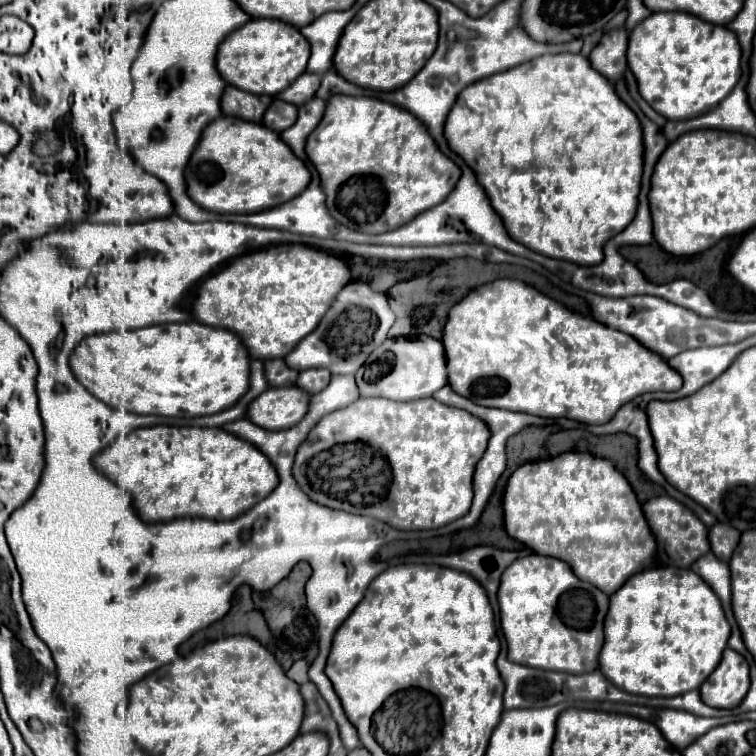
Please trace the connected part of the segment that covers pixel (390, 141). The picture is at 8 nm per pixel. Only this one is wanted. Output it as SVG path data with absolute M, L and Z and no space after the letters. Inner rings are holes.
M332 95L320 125L308 137L306 153L320 173L330 215L338 223L362 233L384 233L412 221L418 213L442 203L460 179L460 167L438 149L418 117L374 97Z

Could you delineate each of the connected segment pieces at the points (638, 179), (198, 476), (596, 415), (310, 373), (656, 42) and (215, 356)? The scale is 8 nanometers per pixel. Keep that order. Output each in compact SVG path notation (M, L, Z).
M558 53L558 55L542 55L508 71L496 73L488 79L480 79L468 85L458 101L454 103L444 129L452 151L456 151L476 173L480 185L486 189L492 207L502 217L504 227L518 243L524 243L536 253L546 257L572 261L576 265L596 265L604 259L604 243L612 239L612 235L624 231L628 223L634 219L638 209L638 195L642 185L642 167L644 167L644 141L642 141L642 125L636 113L616 95L614 85L608 83L598 71L592 71L592 65L580 53Z
M144 427L118 437L94 457L94 465L132 493L142 521L158 523L178 517L234 519L260 503L280 481L276 467L252 443L220 427Z
M496 279L470 291L450 309L444 327L444 349L448 359L450 387L476 405L522 411L538 417L568 417L588 425L602 425L634 397L650 391L678 391L680 375L660 355L640 347L632 335L614 331L550 299L532 285L516 279Z
M306 369L298 375L298 387L308 391L310 395L320 393L332 379L332 373L328 369Z
M674 11L674 13L652 13L648 19L644 19L638 27L632 29L630 33L630 43L628 43L628 67L632 69L636 81L638 81L638 89L642 93L642 97L664 117L668 119L692 119L696 115L702 115L704 111L712 111L712 107L716 107L716 103L720 103L720 99L724 99L724 95L728 95L728 91L732 91L732 87L738 83L740 79L740 43L736 43L736 35L732 35L732 31L728 31L728 27L724 25L714 25L708 23L704 19L696 19L694 15L682 13L682 11Z
M198 321L152 325L134 331L100 333L80 341L70 357L70 367L76 379L100 401L110 407L132 411L140 415L164 415L164 417L200 417L220 413L238 403L248 391L250 353L242 339L228 331L210 327Z

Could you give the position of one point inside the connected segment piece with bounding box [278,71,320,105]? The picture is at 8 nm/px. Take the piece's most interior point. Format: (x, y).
(305, 88)

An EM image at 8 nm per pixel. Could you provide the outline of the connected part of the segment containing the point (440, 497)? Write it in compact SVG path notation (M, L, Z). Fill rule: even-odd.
M360 397L352 405L338 409L316 423L306 441L298 447L292 471L302 491L316 503L374 517L394 529L438 529L468 513L474 497L474 467L486 453L488 439L490 429L484 421L464 409L444 405L434 397L406 403Z

